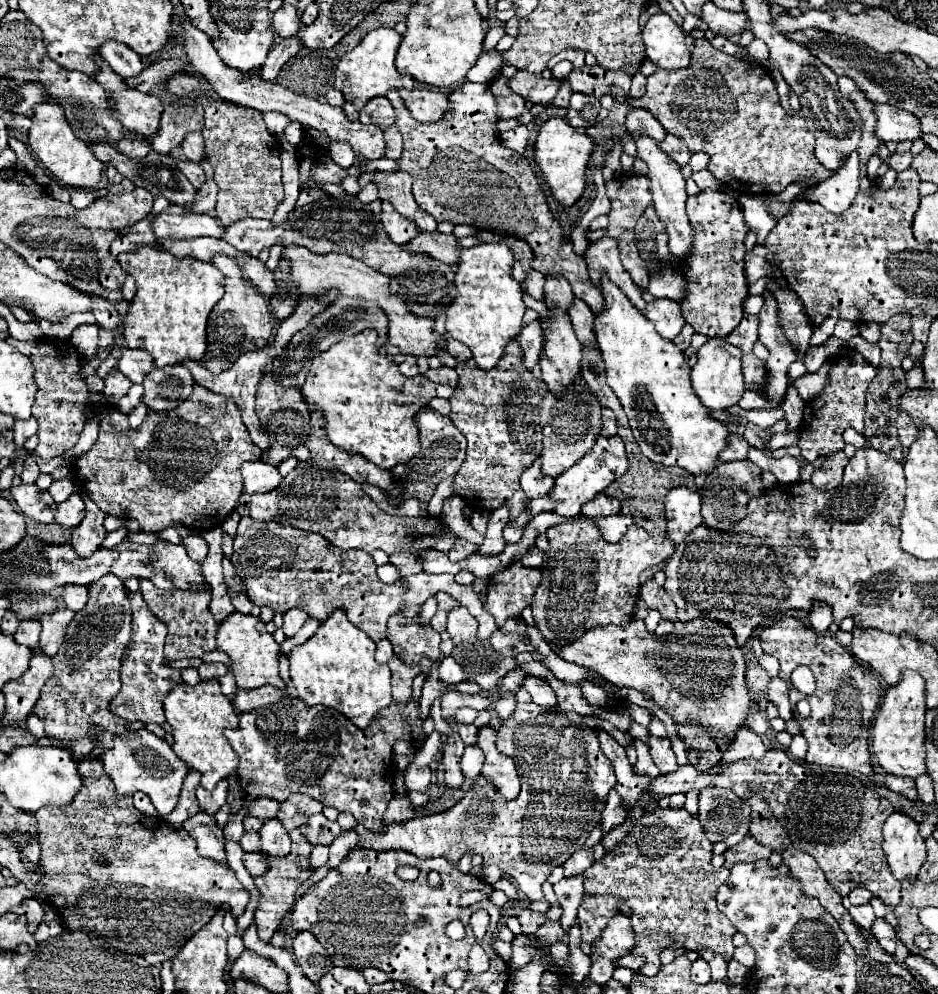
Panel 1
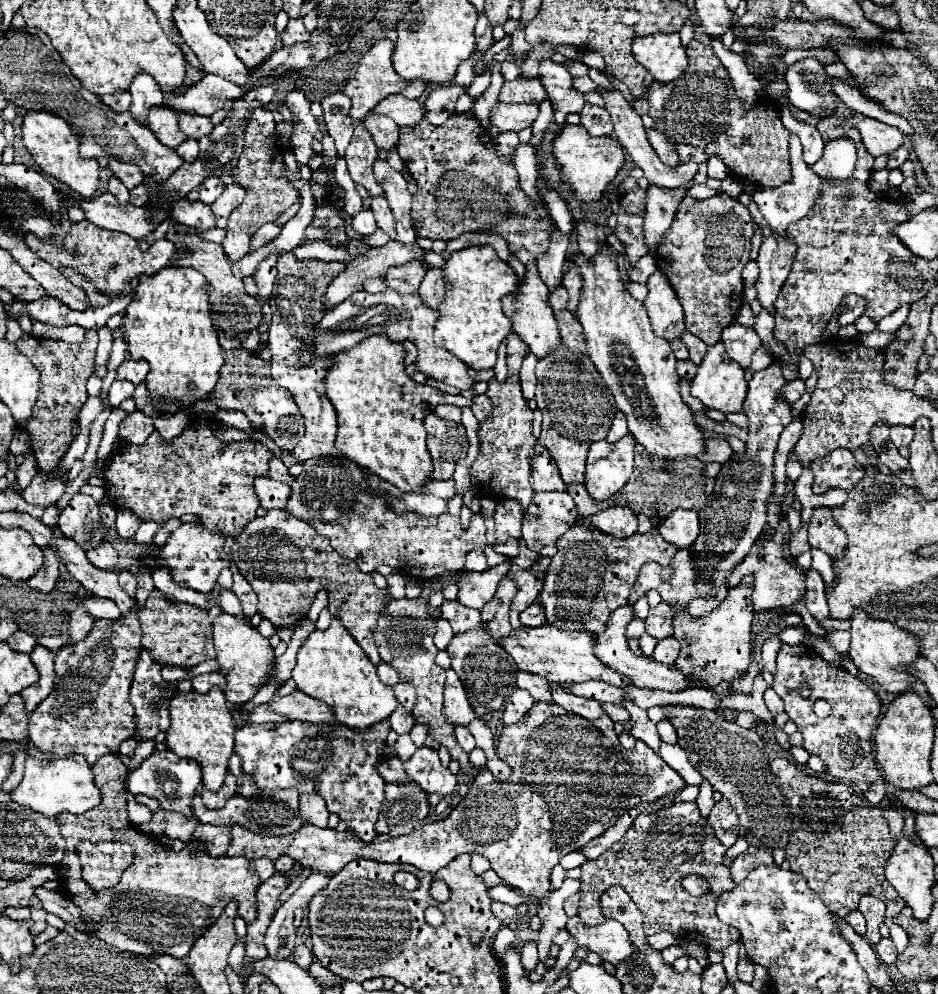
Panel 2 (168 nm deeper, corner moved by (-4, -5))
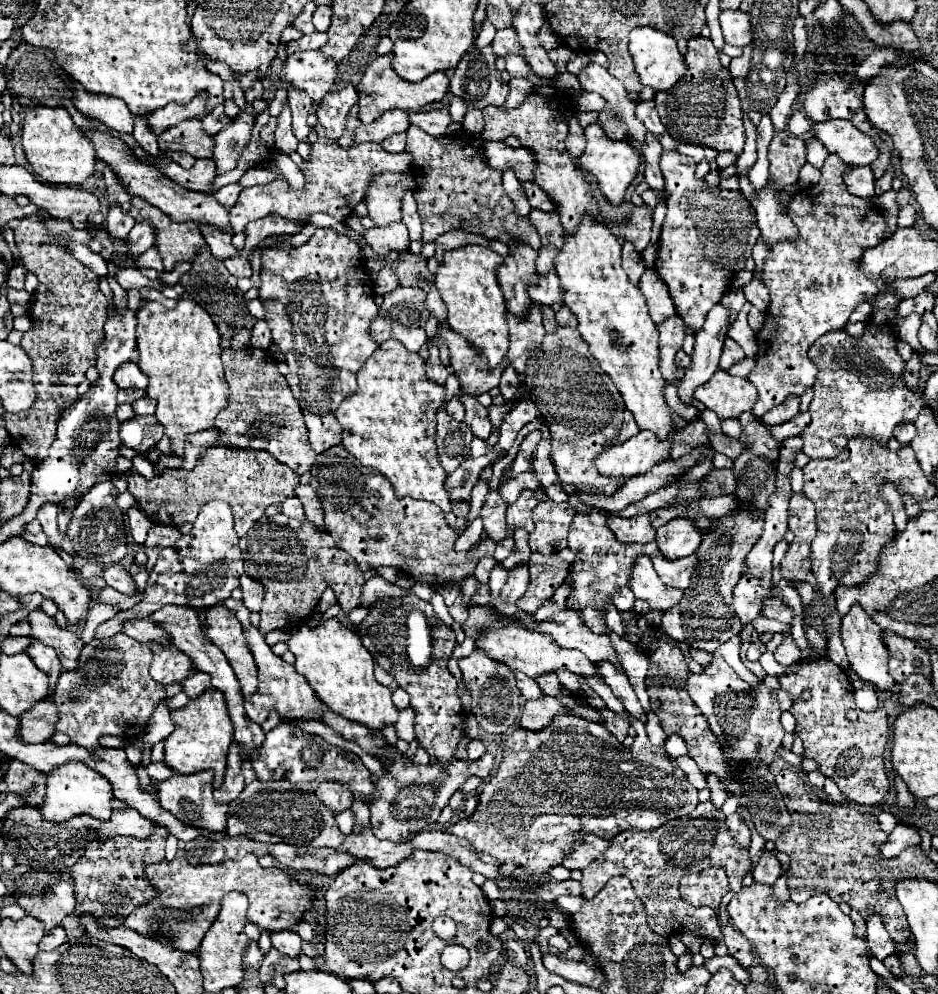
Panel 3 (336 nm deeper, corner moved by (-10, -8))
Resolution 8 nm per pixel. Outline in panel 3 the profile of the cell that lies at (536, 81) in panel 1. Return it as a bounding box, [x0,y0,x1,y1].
[451,44,509,108]

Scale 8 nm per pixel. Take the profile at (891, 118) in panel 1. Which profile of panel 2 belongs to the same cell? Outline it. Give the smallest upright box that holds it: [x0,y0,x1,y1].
[851,115,903,155]

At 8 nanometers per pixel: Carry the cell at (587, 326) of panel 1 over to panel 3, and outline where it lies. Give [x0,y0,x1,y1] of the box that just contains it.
[529,272,563,306]

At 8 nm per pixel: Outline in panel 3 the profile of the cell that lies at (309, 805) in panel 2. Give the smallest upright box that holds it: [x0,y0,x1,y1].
[315,782,351,814]

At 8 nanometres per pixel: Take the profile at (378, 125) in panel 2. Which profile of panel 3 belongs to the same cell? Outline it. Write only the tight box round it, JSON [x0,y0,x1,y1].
[381,134,405,152]

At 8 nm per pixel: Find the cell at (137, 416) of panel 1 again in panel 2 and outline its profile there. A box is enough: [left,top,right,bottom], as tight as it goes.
[119,411,153,445]

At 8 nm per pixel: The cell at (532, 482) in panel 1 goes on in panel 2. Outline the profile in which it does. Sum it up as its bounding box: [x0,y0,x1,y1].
[531,443,565,491]

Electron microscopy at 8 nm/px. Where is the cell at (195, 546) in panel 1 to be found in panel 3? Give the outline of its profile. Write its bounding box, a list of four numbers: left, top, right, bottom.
[97,500,243,638]

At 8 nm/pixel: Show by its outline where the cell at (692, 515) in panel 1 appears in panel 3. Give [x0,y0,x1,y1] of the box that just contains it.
[657,518,701,560]

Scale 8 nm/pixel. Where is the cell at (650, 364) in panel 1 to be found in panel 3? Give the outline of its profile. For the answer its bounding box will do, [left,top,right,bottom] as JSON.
[555,218,675,438]

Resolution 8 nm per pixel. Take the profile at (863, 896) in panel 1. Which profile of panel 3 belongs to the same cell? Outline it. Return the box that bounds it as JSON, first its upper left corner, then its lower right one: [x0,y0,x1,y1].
[867,914,897,960]

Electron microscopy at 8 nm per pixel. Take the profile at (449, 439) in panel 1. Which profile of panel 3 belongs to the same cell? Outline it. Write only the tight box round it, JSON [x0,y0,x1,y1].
[437,408,471,474]

